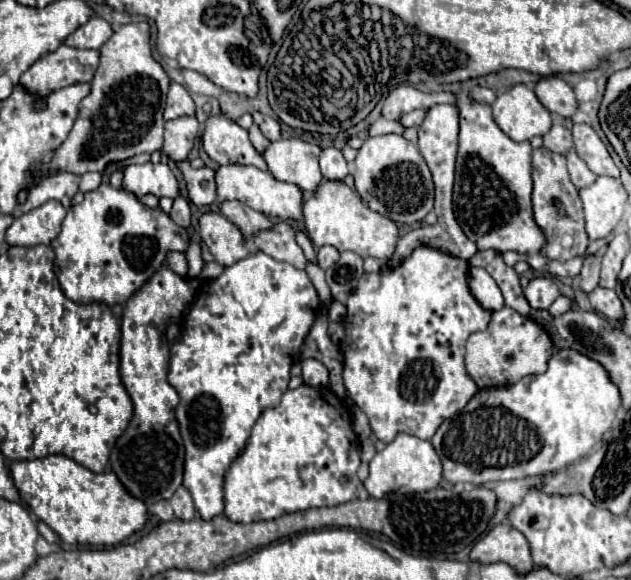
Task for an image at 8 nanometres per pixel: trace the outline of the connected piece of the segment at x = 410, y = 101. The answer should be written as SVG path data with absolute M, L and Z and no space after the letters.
M398 85L384 101L382 115L386 119L400 119L400 115L414 109L430 109L438 103L452 103L452 93L424 93L414 85Z

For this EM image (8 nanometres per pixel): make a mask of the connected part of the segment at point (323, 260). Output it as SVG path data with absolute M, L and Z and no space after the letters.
M320 247L318 249L318 265L322 267L322 269L328 269L328 267L332 267L332 263L336 263L336 259L340 257L340 253L334 249L334 247Z

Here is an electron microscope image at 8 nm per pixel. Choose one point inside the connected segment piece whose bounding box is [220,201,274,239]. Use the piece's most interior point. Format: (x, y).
(250, 222)

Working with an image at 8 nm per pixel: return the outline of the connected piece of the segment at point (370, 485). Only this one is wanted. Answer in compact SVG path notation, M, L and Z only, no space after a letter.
M400 433L392 443L386 445L384 451L378 451L370 461L370 475L364 481L366 491L382 499L386 493L422 493L438 487L442 479L442 461L436 455L430 441L422 441L414 435Z

